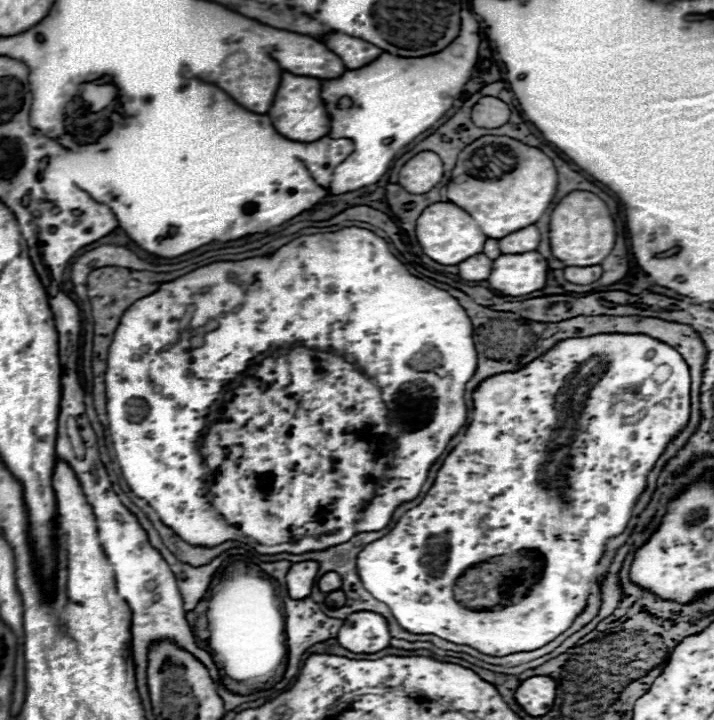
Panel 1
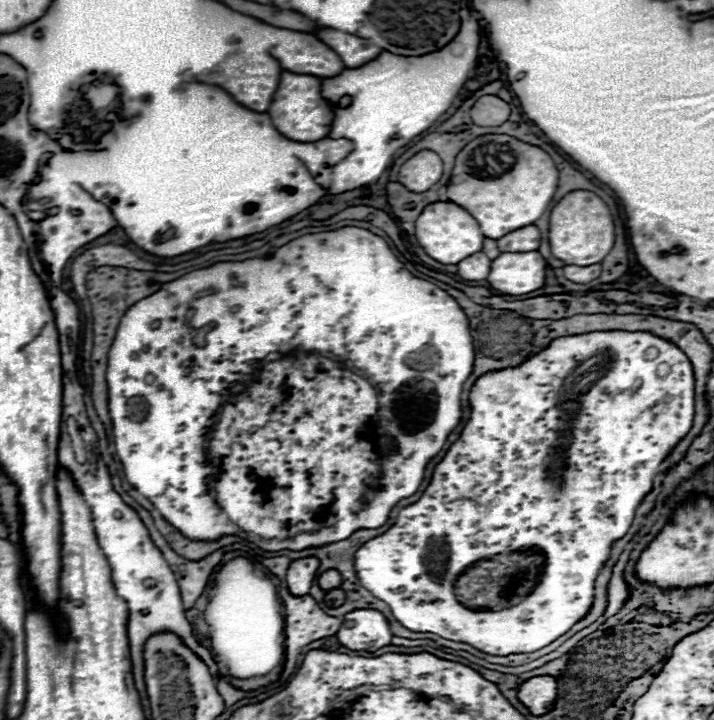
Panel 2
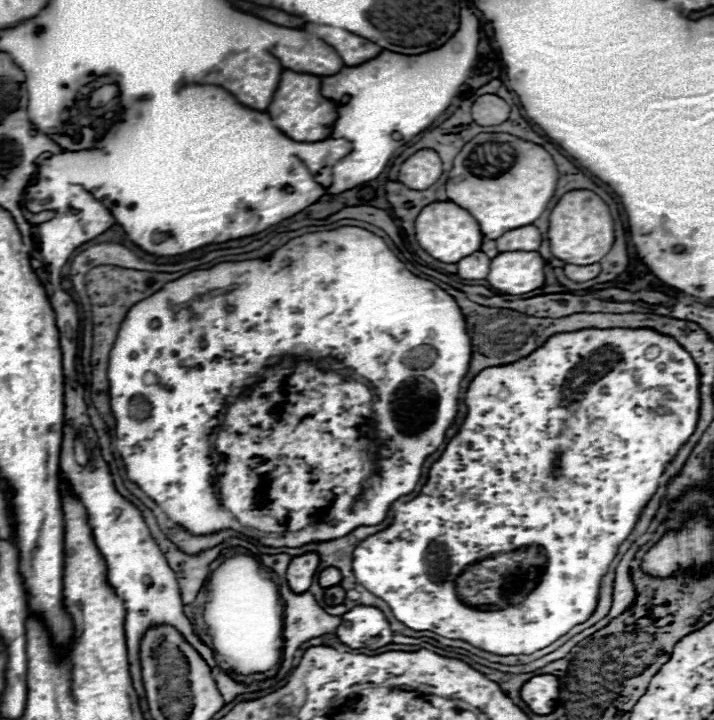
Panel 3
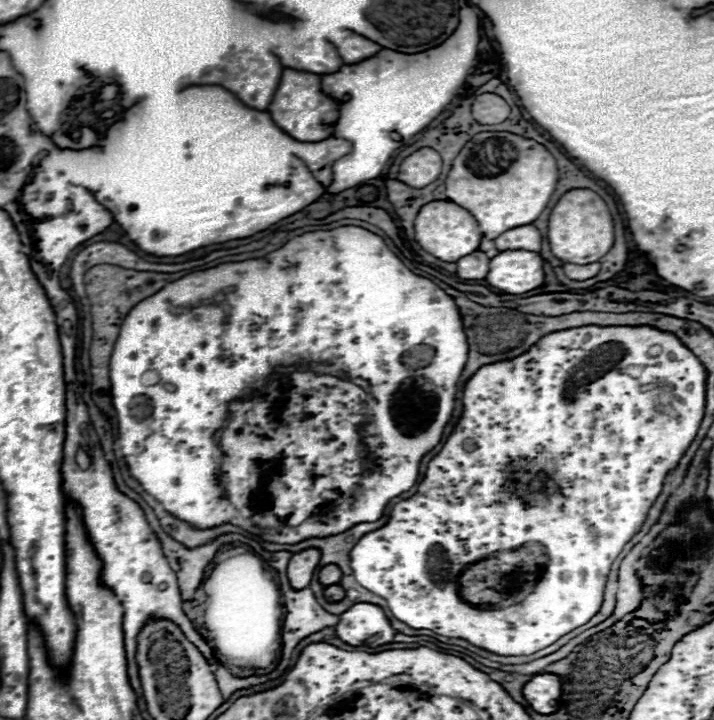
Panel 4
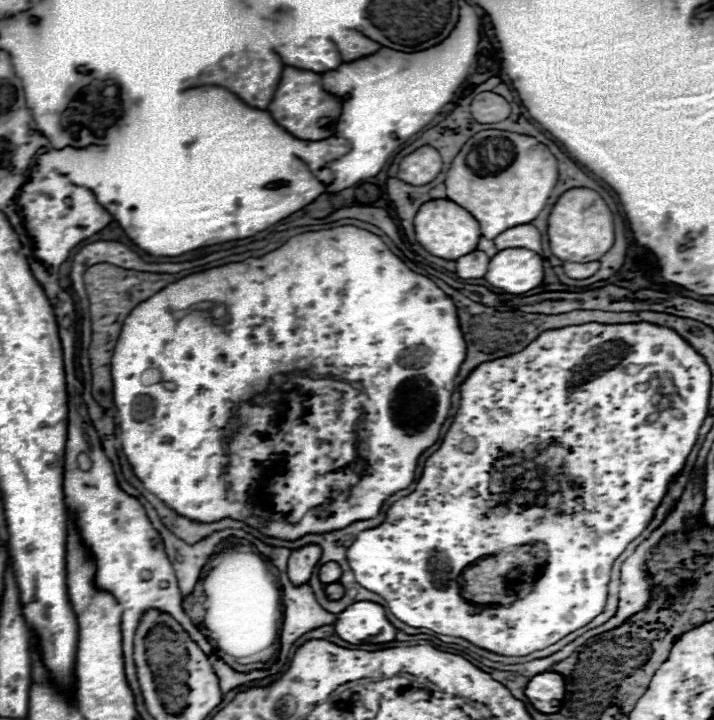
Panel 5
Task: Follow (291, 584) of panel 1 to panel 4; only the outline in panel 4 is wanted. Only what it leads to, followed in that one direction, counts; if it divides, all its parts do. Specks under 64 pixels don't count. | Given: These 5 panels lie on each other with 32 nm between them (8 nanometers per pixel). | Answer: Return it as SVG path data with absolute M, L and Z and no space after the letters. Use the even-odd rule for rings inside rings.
M306 548L302 552L292 554L292 558L288 562L288 580L290 580L292 588L302 590L310 584L312 574L318 566L318 560L320 560L318 548Z

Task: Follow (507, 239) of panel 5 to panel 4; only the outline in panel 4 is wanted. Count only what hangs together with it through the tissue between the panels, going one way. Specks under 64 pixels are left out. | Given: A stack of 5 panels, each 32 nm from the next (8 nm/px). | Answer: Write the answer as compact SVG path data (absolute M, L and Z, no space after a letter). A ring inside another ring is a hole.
M526 224L524 228L512 228L512 232L504 232L504 236L498 236L494 240L496 248L502 250L532 250L540 252L542 236L536 226Z

